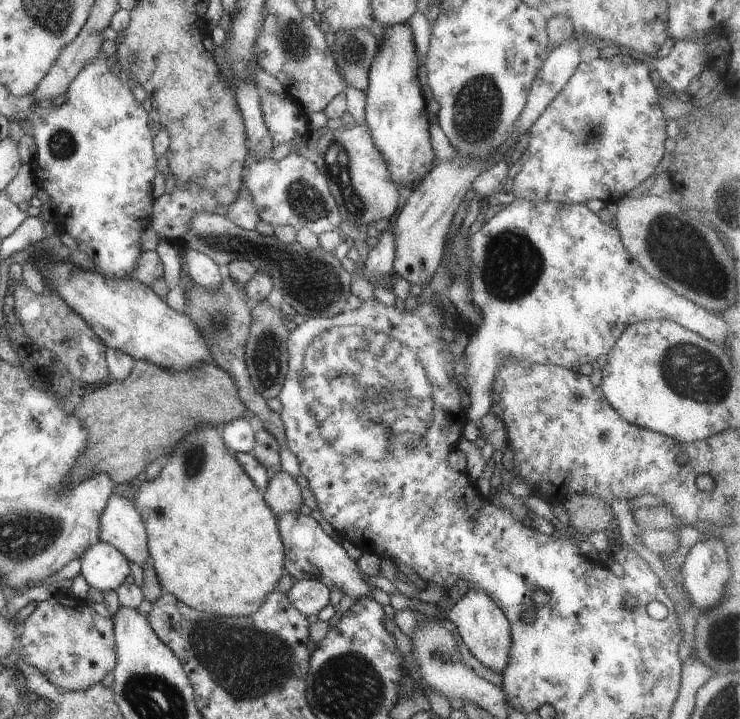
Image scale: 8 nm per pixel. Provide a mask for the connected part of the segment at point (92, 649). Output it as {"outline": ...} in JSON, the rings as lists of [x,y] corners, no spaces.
{"outline":[[[60,588],[46,600],[39,601],[35,610],[24,619],[16,652],[21,662],[39,670],[56,687],[67,691],[85,690],[101,682],[115,666],[113,631],[112,617],[104,618],[88,607],[84,600],[70,596]]]}

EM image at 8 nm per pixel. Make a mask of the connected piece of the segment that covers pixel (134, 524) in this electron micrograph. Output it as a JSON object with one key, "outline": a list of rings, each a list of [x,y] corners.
{"outline":[[[118,494],[109,495],[99,518],[98,540],[111,544],[129,562],[137,566],[145,564],[145,530],[133,500]]]}

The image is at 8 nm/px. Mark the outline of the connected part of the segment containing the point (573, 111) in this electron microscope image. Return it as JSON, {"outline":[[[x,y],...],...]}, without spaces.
{"outline":[[[593,58],[589,62],[580,62],[573,70],[573,74],[567,79],[563,88],[555,94],[555,98],[545,106],[545,110],[541,112],[539,118],[535,119],[527,136],[529,142],[525,146],[523,154],[519,159],[519,170],[512,179],[508,180],[508,189],[506,199],[525,198],[530,201],[547,201],[556,202],[557,204],[584,204],[591,199],[602,200],[609,207],[612,207],[625,194],[639,193],[649,183],[654,176],[655,166],[664,156],[663,143],[666,139],[665,134],[665,118],[661,113],[659,104],[659,96],[657,96],[657,88],[653,88],[653,82],[649,78],[654,78],[650,71],[649,59],[645,60],[645,64],[623,64],[616,58]]]}

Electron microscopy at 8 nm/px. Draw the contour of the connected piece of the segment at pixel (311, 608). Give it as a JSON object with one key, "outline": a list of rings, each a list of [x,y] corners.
{"outline":[[[317,579],[297,580],[286,594],[291,606],[305,616],[329,605],[329,589]]]}

